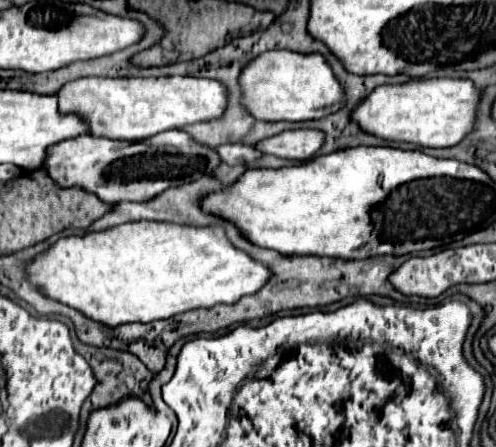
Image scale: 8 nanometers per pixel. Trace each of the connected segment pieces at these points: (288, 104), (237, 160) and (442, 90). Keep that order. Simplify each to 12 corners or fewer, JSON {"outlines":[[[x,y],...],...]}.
{"outlines":[[[264,51],[238,77],[256,121],[338,111],[322,55]],[[224,143],[214,151],[228,165],[262,155],[252,145]],[[468,79],[380,85],[352,109],[384,141],[450,147],[474,127]]]}

